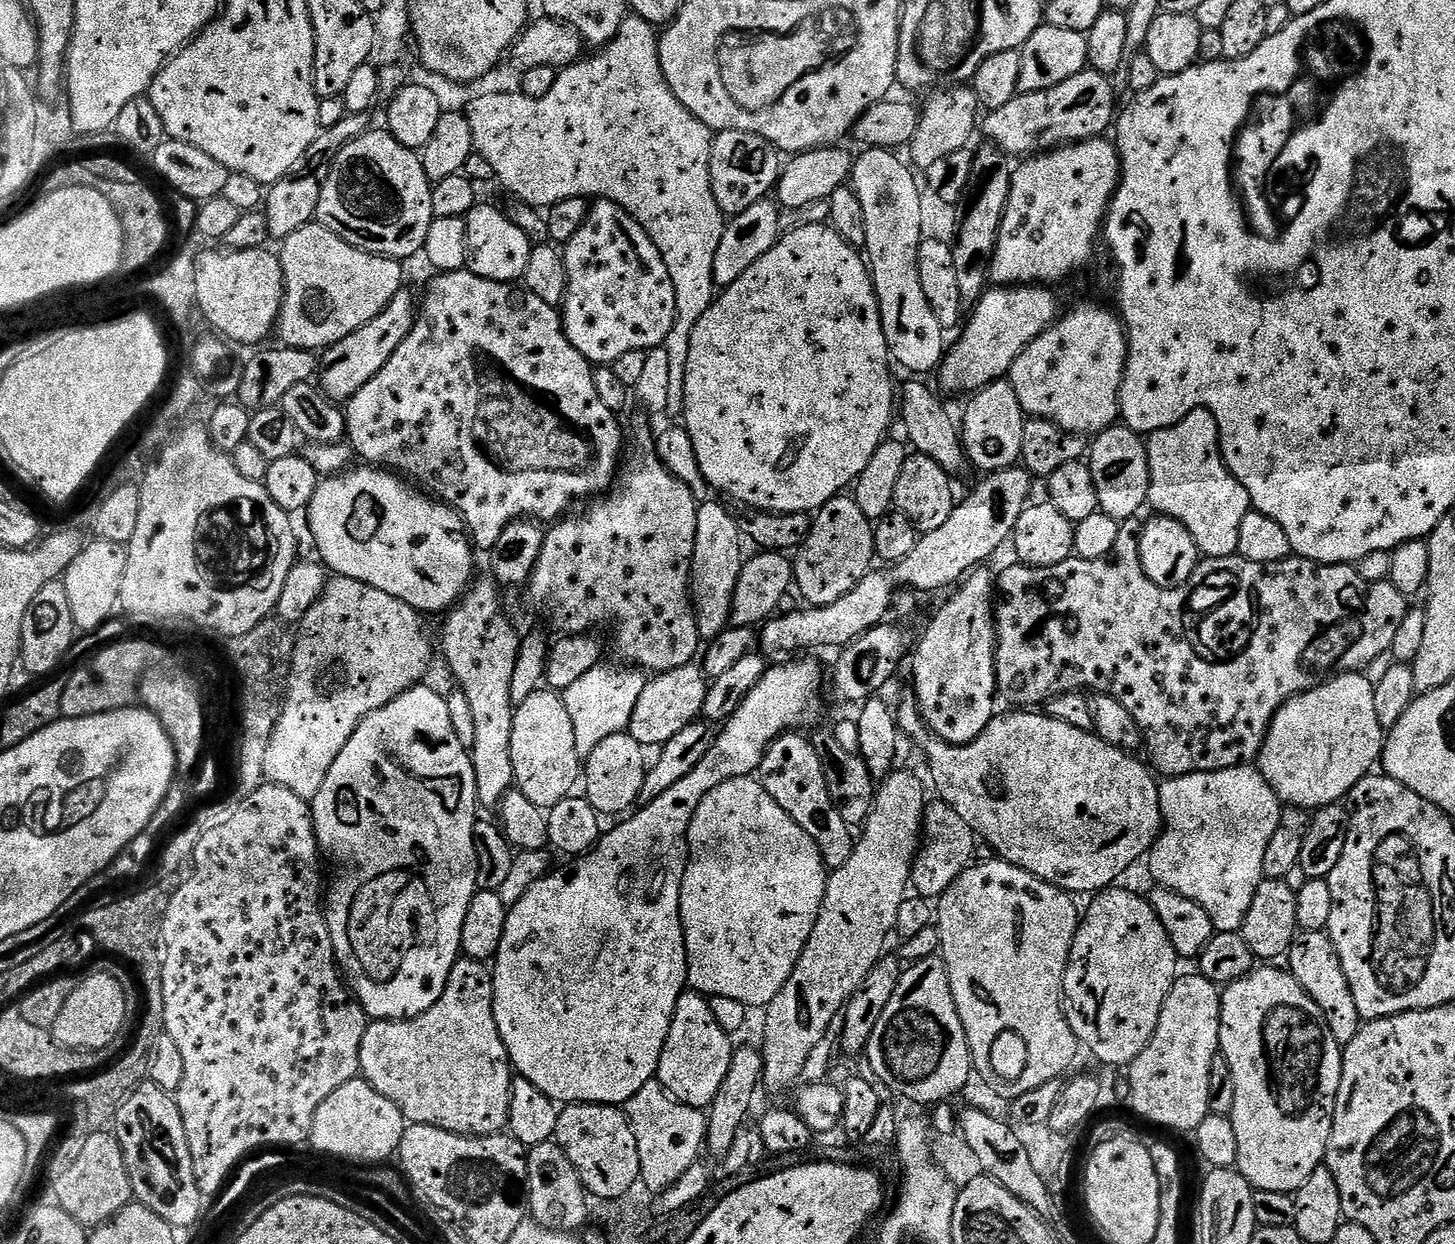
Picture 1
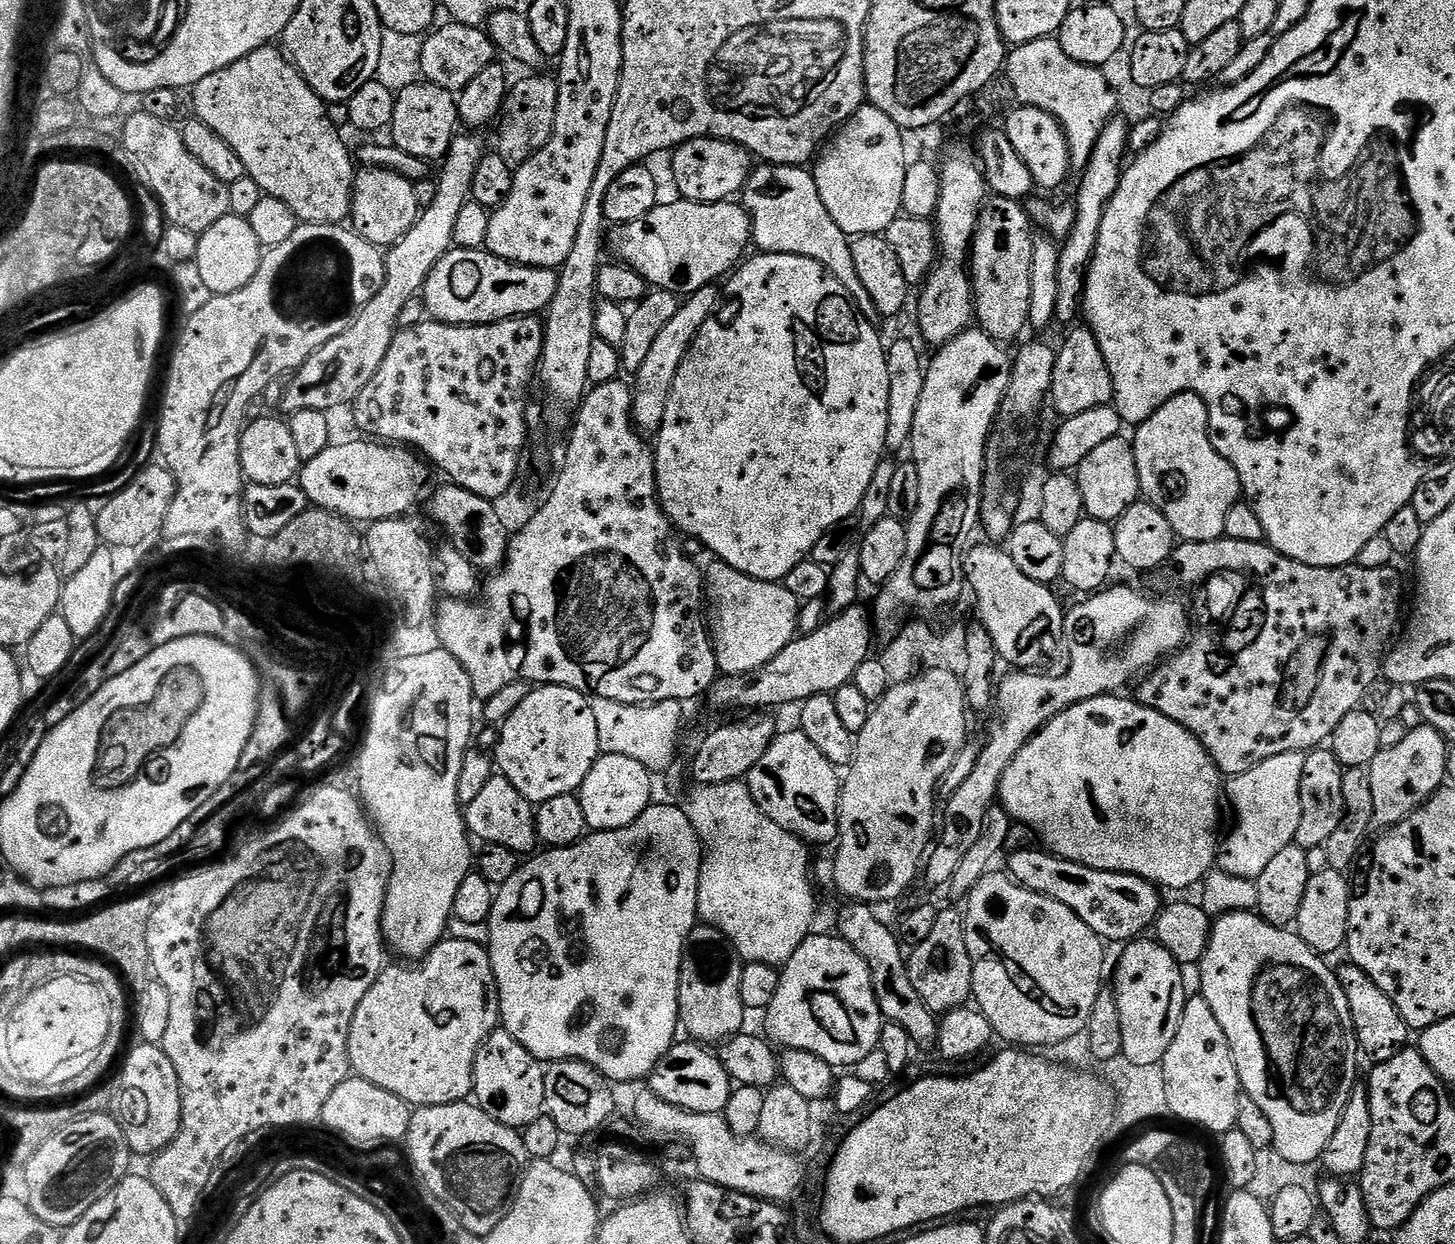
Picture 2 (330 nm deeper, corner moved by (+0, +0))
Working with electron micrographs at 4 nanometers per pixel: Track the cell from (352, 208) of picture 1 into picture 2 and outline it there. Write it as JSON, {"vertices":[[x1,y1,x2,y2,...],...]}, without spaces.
{"vertices":[[365,167,357,175,355,184,352,185,351,227,367,244,374,244,381,250,387,250,398,243,416,225,416,217,421,211,418,198,414,198,413,181,402,178,402,174,394,173,390,169]]}

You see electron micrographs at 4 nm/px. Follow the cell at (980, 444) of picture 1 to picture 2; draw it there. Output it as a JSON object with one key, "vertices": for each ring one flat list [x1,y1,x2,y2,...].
{"vertices":[[997,195,984,201,970,249,970,275,974,320,990,338,1009,342,1029,327,1030,270,1035,249,1034,229,1021,201]]}

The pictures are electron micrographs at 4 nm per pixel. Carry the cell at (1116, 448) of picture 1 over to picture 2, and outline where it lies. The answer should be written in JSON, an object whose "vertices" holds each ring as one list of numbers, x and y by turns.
{"vertices":[[1123,435,1110,438,1110,442,1102,442,1102,446,1097,446,1077,466,1074,475,1078,482,1078,490,1082,490,1084,511,1091,519,1114,522,1127,508,1141,499,1138,466,1132,441]]}

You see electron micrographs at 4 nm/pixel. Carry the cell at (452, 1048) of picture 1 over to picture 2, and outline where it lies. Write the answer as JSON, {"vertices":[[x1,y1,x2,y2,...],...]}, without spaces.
{"vertices":[[445,938,423,957,422,963,419,966,408,966,412,968,392,968,392,966,385,967,383,974,374,982,374,986,370,986,370,990,366,994,366,998,362,998,362,1002,358,1002,358,1010,354,1010,354,1018,350,1026,350,1034,348,1035,348,1053,350,1054,350,1062,352,1063,352,1072,355,1075,362,1077,366,1082,374,1082,374,1086,382,1086,382,1090,390,1090,390,1094,398,1094,398,1098,402,1098,406,1103,413,1106,425,1108,426,1106,438,1106,439,1104,458,1104,467,1101,473,1095,472,1079,474,1078,474,1062,476,1055,480,1049,481,1044,488,1041,489,1036,497,1031,500,1024,500,992,496,989,496,979,494,978,494,970,492,969,492,959,488,956,487,947,483,944,475,944,472,941,455,940,453,938]]}

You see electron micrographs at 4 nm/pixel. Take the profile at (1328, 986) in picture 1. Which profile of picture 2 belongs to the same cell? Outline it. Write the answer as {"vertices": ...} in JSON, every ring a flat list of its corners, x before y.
{"vertices":[[1344,962,1344,965,1338,968,1338,975,1342,994,1346,994,1346,1002,1350,1006,1350,1018,1356,1027,1359,1051,1363,1055,1365,1052,1372,1059,1373,1065,1390,1062,1390,1058,1403,1052,1410,1044,1410,1029,1402,1014,1398,1014,1398,1006,1394,1006,1394,1002,1390,1002,1390,998,1382,994,1382,990,1378,990,1376,983,1357,964]]}

